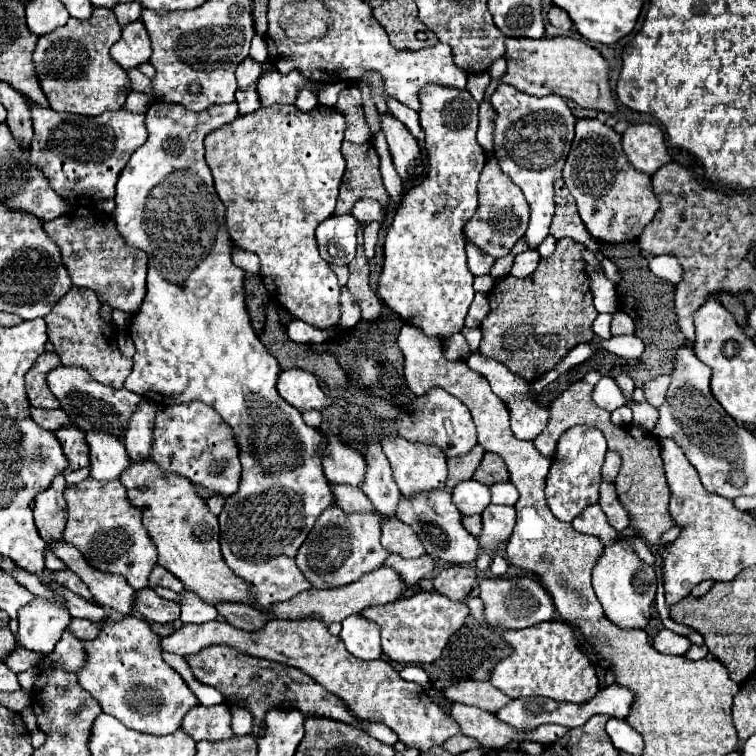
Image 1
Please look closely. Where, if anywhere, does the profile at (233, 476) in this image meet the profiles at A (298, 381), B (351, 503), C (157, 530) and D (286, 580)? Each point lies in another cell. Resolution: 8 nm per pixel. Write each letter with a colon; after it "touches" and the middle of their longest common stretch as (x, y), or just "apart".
A: apart
B: apart
C: touches (172, 472)
D: touches (228, 428)

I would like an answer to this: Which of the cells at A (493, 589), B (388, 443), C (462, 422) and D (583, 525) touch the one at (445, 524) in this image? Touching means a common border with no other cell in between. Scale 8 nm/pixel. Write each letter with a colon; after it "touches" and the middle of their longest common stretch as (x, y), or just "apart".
A: apart
B: touches (424, 494)
C: apart
D: apart

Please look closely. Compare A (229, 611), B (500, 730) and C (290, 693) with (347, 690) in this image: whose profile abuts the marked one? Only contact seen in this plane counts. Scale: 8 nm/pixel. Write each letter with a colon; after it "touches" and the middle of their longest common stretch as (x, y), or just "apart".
A: touches (243, 629)
B: touches (455, 721)
C: touches (303, 673)

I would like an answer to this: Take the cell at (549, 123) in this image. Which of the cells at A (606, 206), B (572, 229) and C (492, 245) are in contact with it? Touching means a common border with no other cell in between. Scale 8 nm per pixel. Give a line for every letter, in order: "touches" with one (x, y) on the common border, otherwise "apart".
A: touches (570, 148)
B: touches (554, 204)
C: touches (517, 187)

